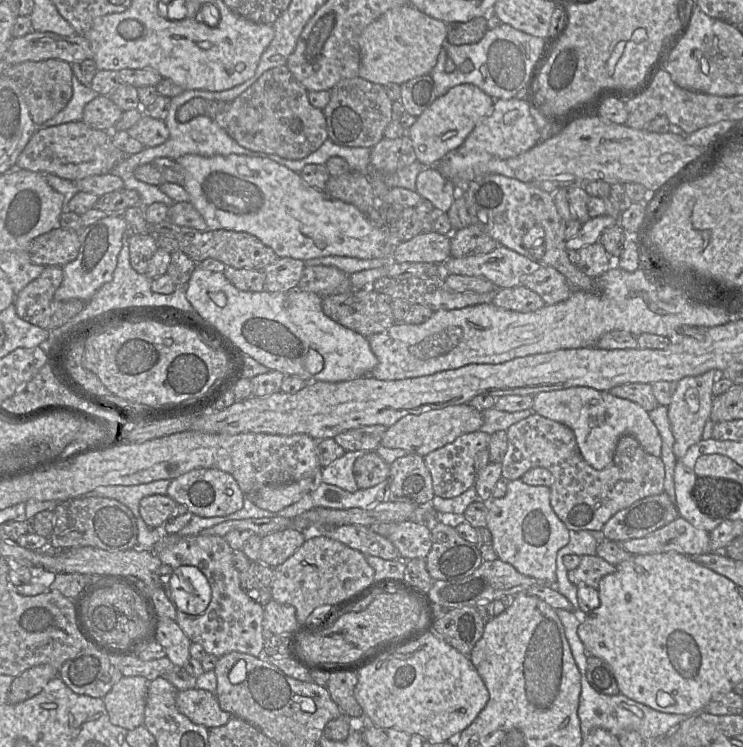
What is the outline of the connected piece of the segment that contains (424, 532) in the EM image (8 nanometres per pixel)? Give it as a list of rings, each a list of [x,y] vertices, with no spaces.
[[[403,521],[392,525],[388,539],[398,550],[402,560],[425,559],[432,546],[430,533],[425,524]]]

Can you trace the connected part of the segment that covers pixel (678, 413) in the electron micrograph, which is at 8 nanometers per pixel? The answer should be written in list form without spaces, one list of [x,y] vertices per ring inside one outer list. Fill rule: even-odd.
[[[712,369],[701,375],[686,376],[677,381],[676,390],[668,406],[668,418],[674,436],[673,452],[677,459],[683,457],[687,450],[702,439],[704,425],[710,419],[713,405],[712,387],[721,377],[721,371]]]

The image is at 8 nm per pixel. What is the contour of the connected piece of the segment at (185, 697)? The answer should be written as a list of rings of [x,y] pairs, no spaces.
[[[196,687],[178,691],[175,703],[177,709],[194,724],[205,726],[207,729],[223,726],[232,717],[220,708],[213,693]]]

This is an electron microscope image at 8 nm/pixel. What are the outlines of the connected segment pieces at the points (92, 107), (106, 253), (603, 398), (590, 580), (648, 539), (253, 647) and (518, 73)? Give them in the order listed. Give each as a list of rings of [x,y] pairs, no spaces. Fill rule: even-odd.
[[[98,95],[85,106],[82,121],[94,129],[113,131],[122,114],[109,96]]]
[[[117,214],[108,215],[79,232],[80,248],[78,255],[73,261],[62,267],[63,280],[54,293],[54,300],[78,299],[88,302],[105,283],[110,282],[122,248],[122,238],[127,230],[127,221],[122,214]]]
[[[578,386],[540,392],[533,397],[532,410],[569,427],[574,432],[583,459],[596,470],[602,470],[612,462],[616,444],[623,435],[634,437],[647,453],[655,457],[661,455],[662,438],[649,412],[639,404],[613,396],[608,391]]]
[[[597,555],[581,556],[579,566],[568,570],[568,579],[576,586],[587,585],[598,589],[600,580],[616,571],[616,566]]]
[[[679,516],[645,537],[618,543],[632,555],[677,552],[691,556],[711,553],[709,533]]]
[[[198,534],[181,538],[157,553],[164,565],[164,575],[161,575],[162,586],[176,608],[176,622],[191,642],[200,644],[207,653],[217,658],[230,652],[258,657],[264,648],[264,609],[241,588],[240,572],[233,565],[232,554],[233,549],[221,536]]]
[[[502,23],[498,27],[488,30],[477,43],[466,45],[451,45],[445,43],[438,55],[438,61],[430,73],[437,97],[445,95],[451,88],[460,84],[472,84],[480,88],[494,100],[511,99],[528,85],[531,75],[539,62],[546,42],[543,38],[532,36]],[[447,59],[451,59],[456,66],[452,73],[445,72]],[[466,60],[473,64],[473,70],[463,73],[460,66]]]

